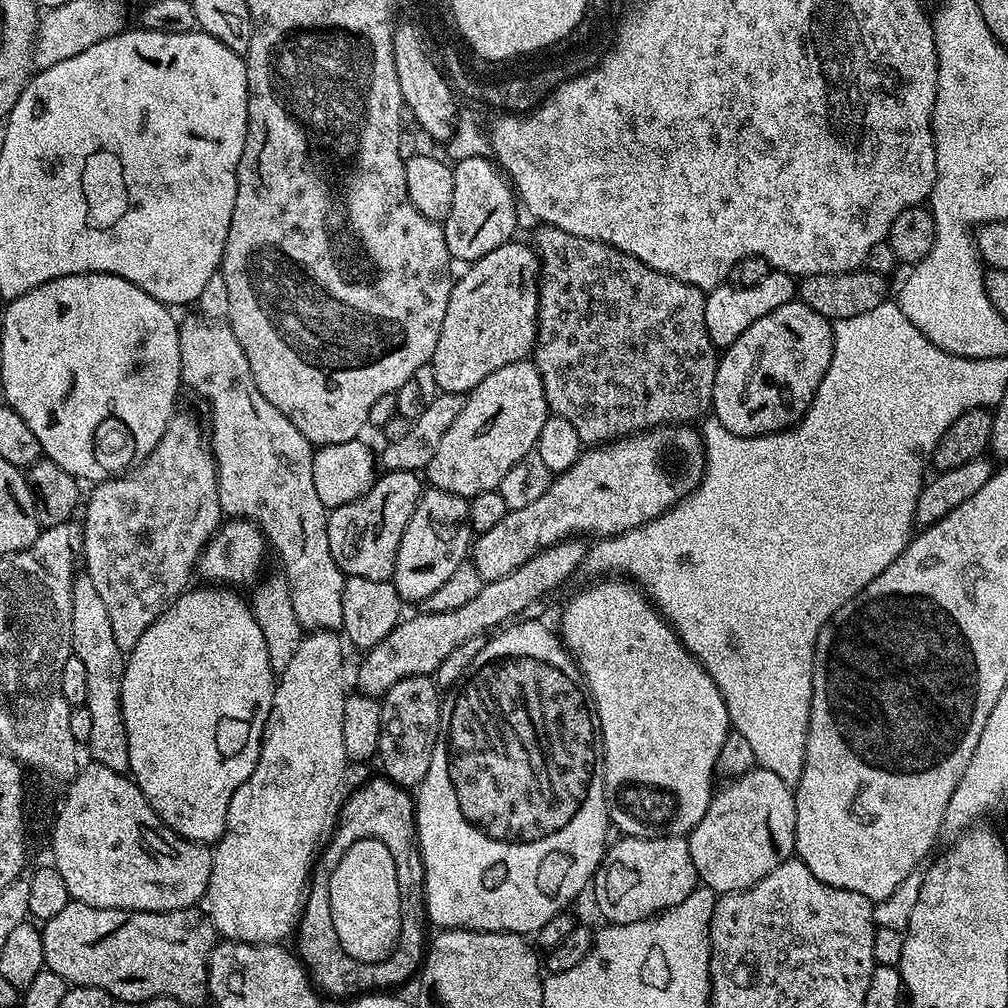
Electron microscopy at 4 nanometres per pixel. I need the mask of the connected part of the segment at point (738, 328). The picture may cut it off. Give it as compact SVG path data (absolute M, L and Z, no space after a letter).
M769 270L762 282L754 286L734 286L723 283L711 289L705 295L706 302L706 334L710 334L710 342L718 350L728 348L738 342L738 334L743 334L749 326L754 326L758 318L766 318L770 310L778 310L778 306L786 306L786 302L797 299L798 284L787 272Z

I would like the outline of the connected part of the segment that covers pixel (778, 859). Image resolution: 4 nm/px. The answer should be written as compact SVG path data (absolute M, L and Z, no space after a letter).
M757 766L737 780L727 781L723 787L721 792L719 789L713 795L706 814L702 814L702 822L698 822L698 826L694 826L686 836L699 883L705 888L714 889L717 894L741 892L754 886L784 860L793 859L796 851L796 798L793 785L782 782L774 770Z

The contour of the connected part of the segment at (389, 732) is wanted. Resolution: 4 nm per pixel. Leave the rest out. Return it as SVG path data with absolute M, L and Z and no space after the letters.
M411 676L410 678L402 678L398 682L394 682L394 686L390 686L390 690L384 693L380 700L380 709L382 710L382 722L380 723L380 751L378 753L378 761L384 767L383 775L395 784L407 790L415 789L426 778L426 770L430 770L430 758L434 758L434 746L438 742L438 734L440 733L440 705L442 703L442 692L432 676Z

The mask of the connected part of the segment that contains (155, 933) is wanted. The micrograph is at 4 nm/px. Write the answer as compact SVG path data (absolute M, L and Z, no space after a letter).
M69 899L68 905L60 913L54 914L54 918L43 921L40 937L42 938L45 969L58 974L61 978L67 980L69 985L78 988L94 986L98 990L106 990L115 1001L142 1002L155 996L169 996L170 998L178 998L181 1006L188 1006L188 1004L200 1004L203 1000L207 1001L209 999L208 959L212 954L213 948L218 943L218 933L212 921L208 919L207 915L199 907L193 906L182 910L174 910L173 912L128 912L124 908L99 908L98 906L90 906L89 904Z

